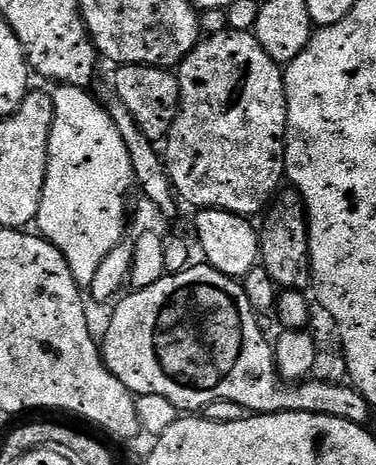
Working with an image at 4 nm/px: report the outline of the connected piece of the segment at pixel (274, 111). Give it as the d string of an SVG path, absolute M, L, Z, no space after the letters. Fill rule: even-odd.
M227 28L219 34L211 34L203 37L194 47L191 54L182 59L176 70L178 87L180 88L180 100L178 101L178 115L172 124L170 133L164 139L164 161L166 171L170 177L170 183L174 185L174 193L183 203L201 208L203 210L223 210L243 216L261 215L271 205L272 199L278 194L286 176L286 125L288 124L288 104L286 103L286 79L284 70L279 63L264 52L264 48L258 43L251 31L236 31Z

